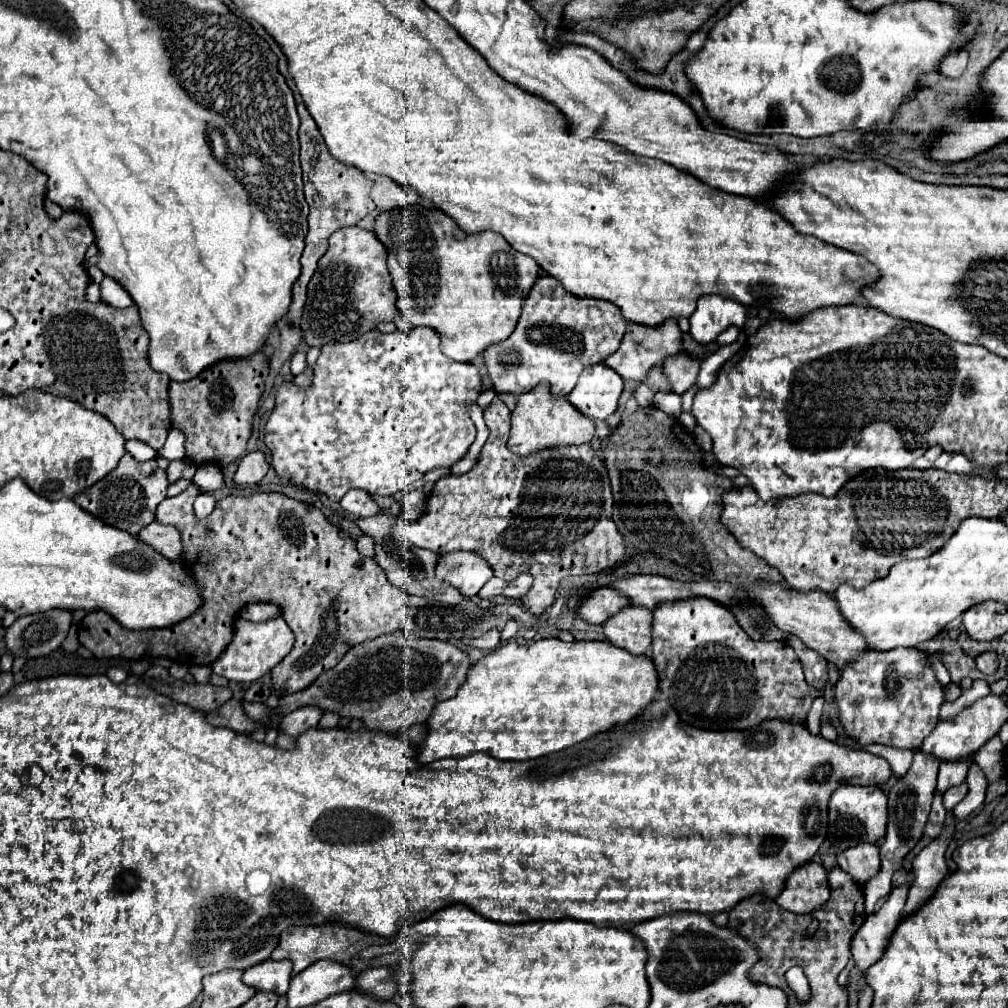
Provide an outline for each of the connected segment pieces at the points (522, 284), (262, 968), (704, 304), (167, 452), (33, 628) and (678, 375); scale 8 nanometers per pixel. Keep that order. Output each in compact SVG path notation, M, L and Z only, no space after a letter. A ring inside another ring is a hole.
M418 205L382 213L376 219L374 233L388 249L388 269L394 277L398 305L404 319L414 327L422 325L434 329L440 335L442 351L460 363L472 363L490 345L496 345L512 335L522 313L524 299L542 273L532 257L514 251L502 235L492 231L468 235L446 213L430 211Z
M266 959L250 969L244 971L242 981L256 989L256 991L272 991L276 995L284 995L288 991L288 983L292 979L292 971L290 971L290 963L284 961L272 961Z
M704 295L698 301L698 307L690 319L690 335L698 343L708 345L716 341L716 337L732 325L742 329L744 319L746 309L740 303L734 303L718 295Z
M176 427L170 431L164 447L156 453L156 457L164 457L168 461L174 461L174 459L184 459L186 453L184 453L184 439L182 439L182 431L178 431Z
M46 611L20 617L6 629L6 647L14 657L44 657L62 645L70 629L70 621L70 611Z
M680 353L674 359L666 359L664 373L668 375L668 379L672 383L672 389L678 395L682 395L696 383L698 367L700 367L700 359L692 359L686 353Z

